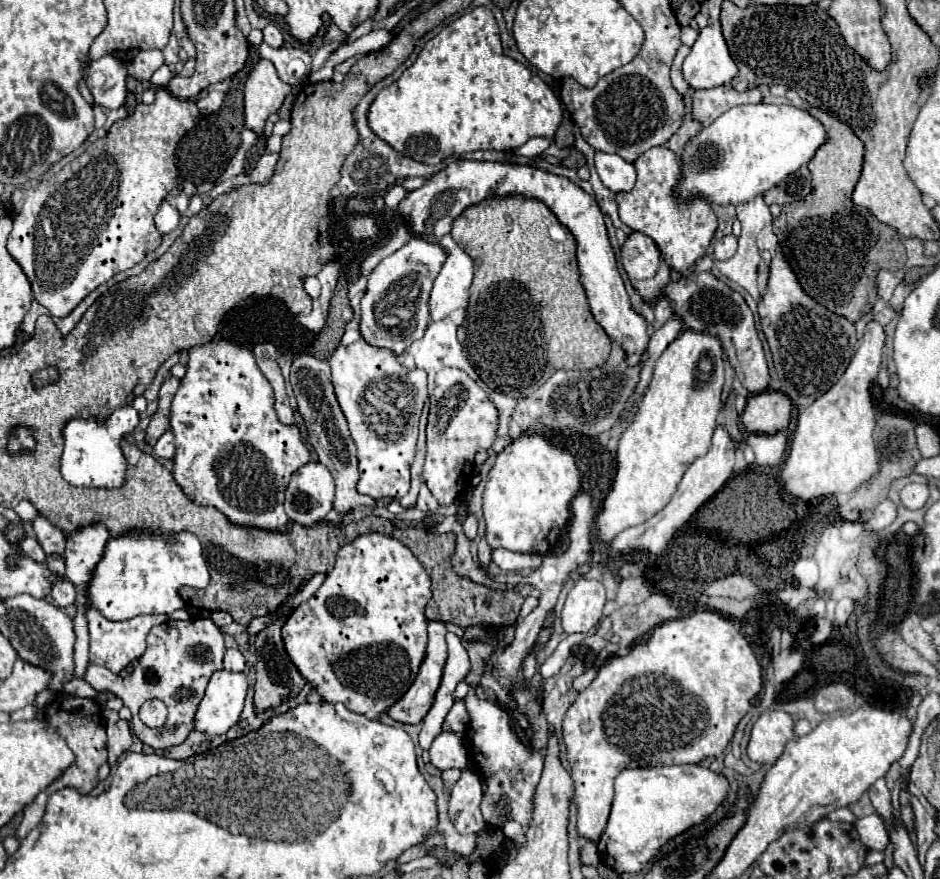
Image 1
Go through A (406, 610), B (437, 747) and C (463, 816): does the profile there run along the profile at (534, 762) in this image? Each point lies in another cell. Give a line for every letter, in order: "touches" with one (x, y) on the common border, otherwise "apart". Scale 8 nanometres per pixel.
A: apart
B: touches (468, 753)
C: touches (482, 798)

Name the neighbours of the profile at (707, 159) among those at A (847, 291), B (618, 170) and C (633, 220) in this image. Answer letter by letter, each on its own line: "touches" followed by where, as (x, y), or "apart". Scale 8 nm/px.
A: touches (823, 128)
B: apart
C: touches (676, 182)

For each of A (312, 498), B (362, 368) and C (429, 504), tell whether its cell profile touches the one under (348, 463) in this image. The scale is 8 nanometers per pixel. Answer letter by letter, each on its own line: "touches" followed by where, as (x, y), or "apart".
A: touches (332, 477)
B: touches (350, 434)
C: apart

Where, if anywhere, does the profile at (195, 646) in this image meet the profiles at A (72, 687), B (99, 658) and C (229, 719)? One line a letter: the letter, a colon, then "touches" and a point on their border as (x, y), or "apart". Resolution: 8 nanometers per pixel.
A: touches (91, 685)
B: touches (148, 634)
C: touches (203, 695)

